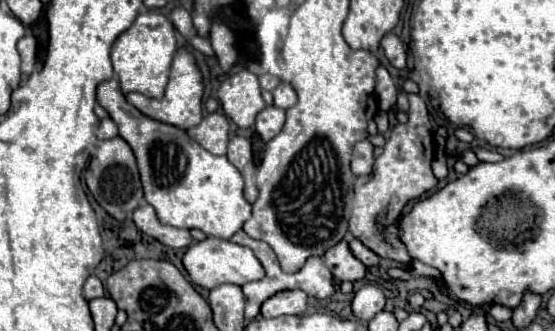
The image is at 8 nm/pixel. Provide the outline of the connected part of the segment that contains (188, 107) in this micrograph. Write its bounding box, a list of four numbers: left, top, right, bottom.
[126,48,204,130]

